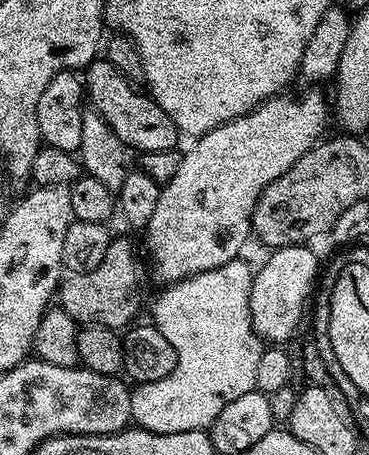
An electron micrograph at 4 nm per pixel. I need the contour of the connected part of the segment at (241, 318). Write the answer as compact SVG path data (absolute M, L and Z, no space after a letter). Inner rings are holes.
M233 261L226 265L219 266L218 269L207 270L206 273L192 275L188 279L184 279L181 283L173 283L165 286L164 291L156 299L156 304L152 307L152 319L153 326L156 326L166 341L170 342L171 348L175 350L175 367L160 381L142 383L135 386L132 391L131 397L131 415L133 422L141 429L156 433L180 433L180 432L192 432L207 430L211 428L214 420L217 419L218 414L230 404L231 401L237 400L238 397L242 397L244 393L248 393L255 390L256 382L255 367L258 365L259 358L264 348L263 340L253 329L253 321L250 319L250 307L249 307L249 293L252 288L252 277L254 274L253 268L248 267L241 261Z

